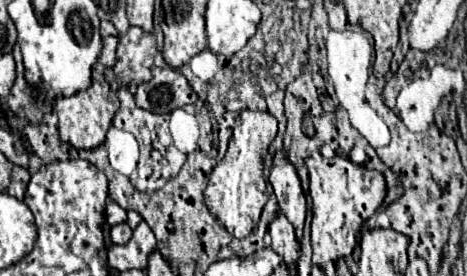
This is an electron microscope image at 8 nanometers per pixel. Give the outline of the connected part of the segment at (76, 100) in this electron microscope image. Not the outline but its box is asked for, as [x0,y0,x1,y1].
[55,70,119,150]

